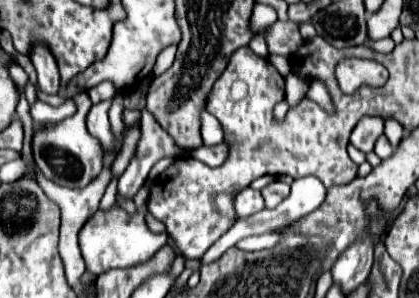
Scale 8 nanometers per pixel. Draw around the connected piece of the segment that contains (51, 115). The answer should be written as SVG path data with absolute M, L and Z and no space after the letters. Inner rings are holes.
M67 98L67 102L65 102L63 106L59 106L59 108L49 106L49 104L45 104L45 102L39 102L39 100L31 106L31 116L33 116L33 120L39 122L39 124L41 124L43 120L61 122L61 120L73 116L75 112L77 112L77 108L75 108L75 102L73 102L71 98Z

